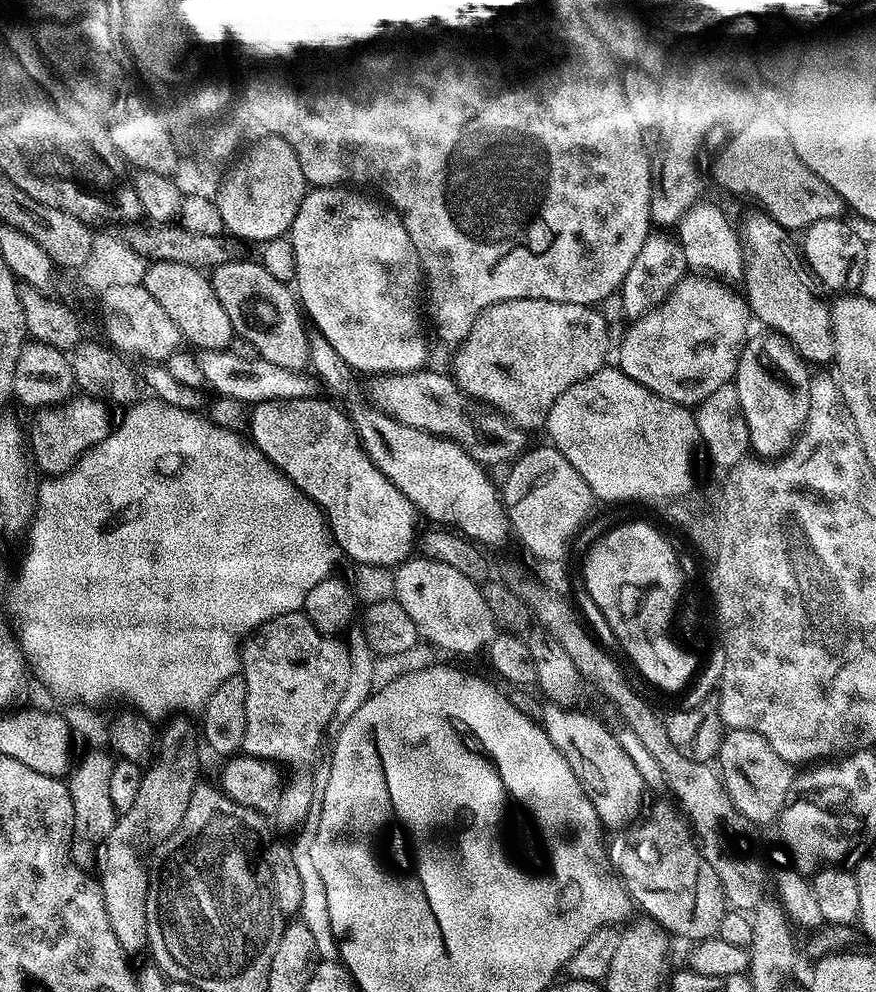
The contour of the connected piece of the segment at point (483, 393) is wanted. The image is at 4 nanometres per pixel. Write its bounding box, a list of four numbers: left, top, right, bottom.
[450,298,608,430]

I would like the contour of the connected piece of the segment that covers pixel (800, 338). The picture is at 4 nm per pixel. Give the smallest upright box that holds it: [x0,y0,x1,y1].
[738,210,834,365]

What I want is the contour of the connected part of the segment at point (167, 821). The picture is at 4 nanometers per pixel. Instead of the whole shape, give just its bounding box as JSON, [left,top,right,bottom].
[95,714,198,954]

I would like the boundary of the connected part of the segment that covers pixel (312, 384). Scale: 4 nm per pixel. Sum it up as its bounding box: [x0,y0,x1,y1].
[202,348,318,406]

